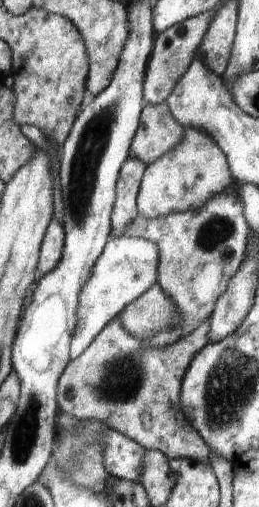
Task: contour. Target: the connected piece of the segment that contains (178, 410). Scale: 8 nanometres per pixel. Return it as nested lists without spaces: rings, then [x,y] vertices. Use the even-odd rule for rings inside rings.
[[[118,316],[100,334],[96,342],[90,346],[78,359],[72,360],[66,369],[59,385],[59,399],[61,411],[76,417],[76,419],[100,419],[108,423],[110,428],[134,439],[148,450],[162,450],[168,457],[192,459],[204,465],[211,465],[209,460],[211,452],[204,443],[198,429],[192,425],[192,421],[186,417],[182,403],[183,382],[185,381],[194,359],[198,357],[198,351],[208,345],[208,322],[198,327],[194,335],[184,337],[182,341],[166,347],[166,349],[144,349],[148,340],[136,339],[126,327],[122,317]]]

